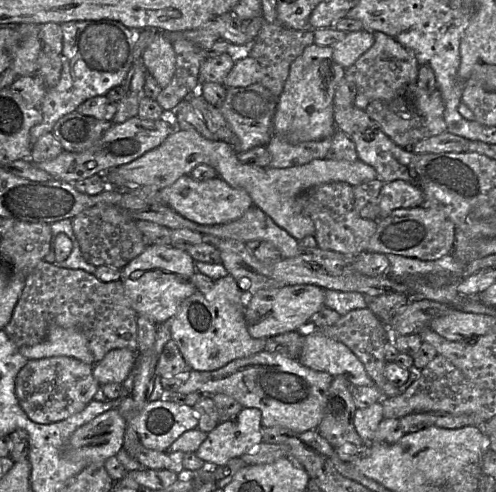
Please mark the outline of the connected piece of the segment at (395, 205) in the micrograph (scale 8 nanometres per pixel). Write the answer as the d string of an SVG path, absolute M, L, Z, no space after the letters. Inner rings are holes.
M404 180L384 183L378 195L379 218L399 208L421 206L423 201L422 191Z

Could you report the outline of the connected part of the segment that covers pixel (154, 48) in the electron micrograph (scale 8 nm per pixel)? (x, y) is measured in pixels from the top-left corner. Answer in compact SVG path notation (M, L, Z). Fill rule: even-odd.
M157 31L140 60L162 89L170 83L175 72L176 58L172 43L164 32Z

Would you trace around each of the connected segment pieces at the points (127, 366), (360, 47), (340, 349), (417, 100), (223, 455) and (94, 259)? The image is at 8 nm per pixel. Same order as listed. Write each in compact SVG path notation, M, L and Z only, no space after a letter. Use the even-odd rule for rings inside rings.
M127 348L113 349L93 366L93 377L100 386L108 383L122 384L134 369L136 361L136 352Z
M366 30L347 32L344 39L332 45L334 61L345 70L374 44L373 33Z
M315 327L298 331L305 337L298 358L301 364L316 371L327 372L333 377L343 375L352 386L375 385L361 361L343 343L323 335Z
M410 83L398 90L389 101L373 100L365 108L366 114L376 122L382 132L401 148L410 149L420 140L436 136L447 131L444 120L444 101L440 90L427 94L417 83Z
M242 408L235 419L221 422L207 433L196 455L211 468L241 457L263 442L261 419L259 409Z
M92 206L71 220L83 258L95 267L109 266L121 270L147 247L136 221L113 206Z

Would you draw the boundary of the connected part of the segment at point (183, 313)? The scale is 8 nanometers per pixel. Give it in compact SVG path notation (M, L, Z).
M227 275L214 281L213 288L206 294L196 291L180 306L178 312L171 319L171 337L177 344L185 362L191 370L213 371L229 362L265 350L266 339L252 338L246 326L245 310L253 294L244 293L237 285L235 279Z

